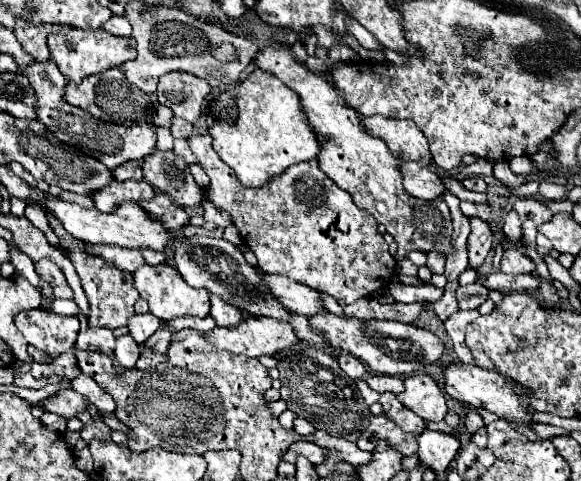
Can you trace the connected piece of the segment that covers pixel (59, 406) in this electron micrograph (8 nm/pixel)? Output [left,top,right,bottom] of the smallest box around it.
[40,391,88,419]

